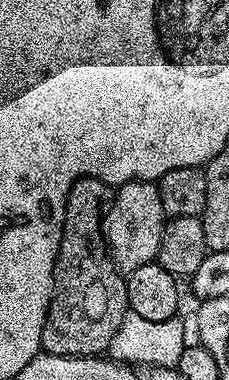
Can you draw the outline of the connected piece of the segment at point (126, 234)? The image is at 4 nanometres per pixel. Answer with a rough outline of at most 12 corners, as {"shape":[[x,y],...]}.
{"shape":[[158,183],[118,185],[103,239],[120,273],[158,257],[165,217]]}

